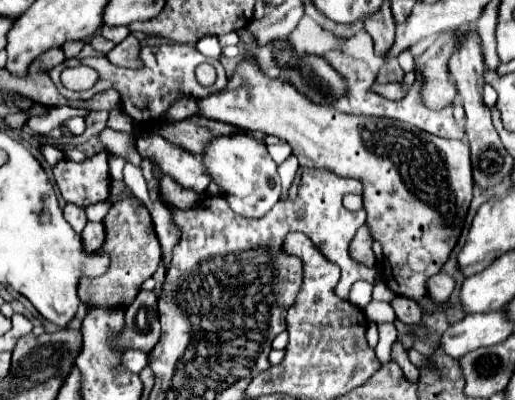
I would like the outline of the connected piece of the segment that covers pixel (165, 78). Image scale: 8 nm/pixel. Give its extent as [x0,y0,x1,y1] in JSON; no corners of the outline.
[49,43,227,121]

